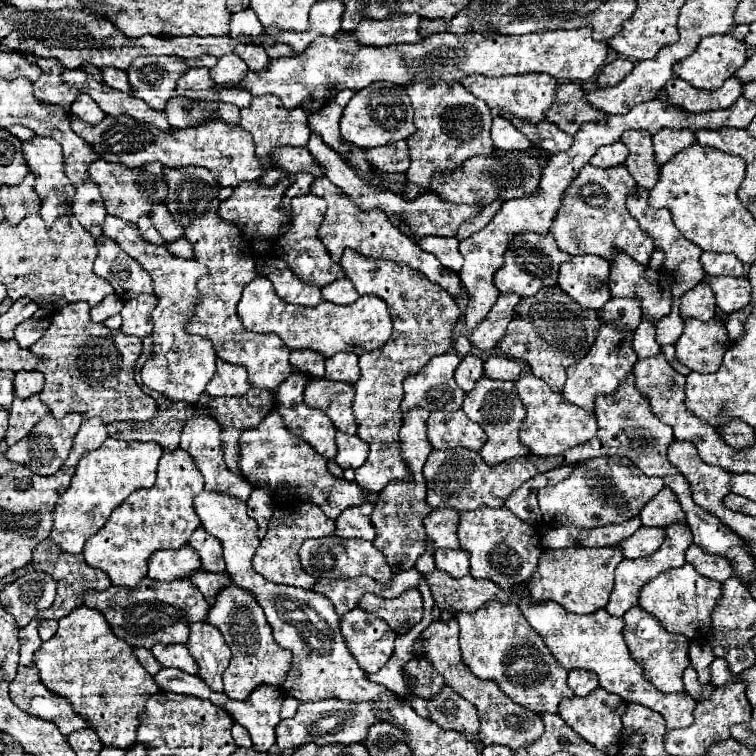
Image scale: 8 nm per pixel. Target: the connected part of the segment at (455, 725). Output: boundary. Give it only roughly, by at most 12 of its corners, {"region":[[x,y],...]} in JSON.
{"region":[[449,686],[427,700],[443,730],[479,732],[475,706]]}

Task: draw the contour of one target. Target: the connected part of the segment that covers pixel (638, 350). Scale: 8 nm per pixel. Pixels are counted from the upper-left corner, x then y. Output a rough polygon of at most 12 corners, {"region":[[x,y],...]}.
{"region":[[643,320],[633,334],[637,360],[657,356],[661,346],[655,340],[655,326]]}

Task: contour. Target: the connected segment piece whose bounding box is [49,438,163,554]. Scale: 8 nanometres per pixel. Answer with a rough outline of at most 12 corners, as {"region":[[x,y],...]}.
{"region":[[107,438],[57,498],[49,538],[81,552],[163,448]]}

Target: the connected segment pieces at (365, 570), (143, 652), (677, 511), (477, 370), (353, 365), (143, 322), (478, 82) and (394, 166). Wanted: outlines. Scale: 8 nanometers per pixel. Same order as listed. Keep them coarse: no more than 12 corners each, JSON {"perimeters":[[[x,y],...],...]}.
{"perimeters":[[[367,540],[303,542],[299,562],[315,578],[393,578]],[[133,648],[135,658],[149,674],[161,670],[151,650]],[[663,488],[647,502],[643,526],[685,522],[679,500]],[[467,354],[455,370],[465,392],[483,376],[483,360]],[[355,354],[325,358],[325,378],[355,384]],[[155,294],[125,302],[121,332],[145,338],[153,332]],[[471,74],[459,84],[491,110],[535,124],[555,102],[549,74]],[[407,142],[371,148],[367,162],[379,172],[407,172]]]}

